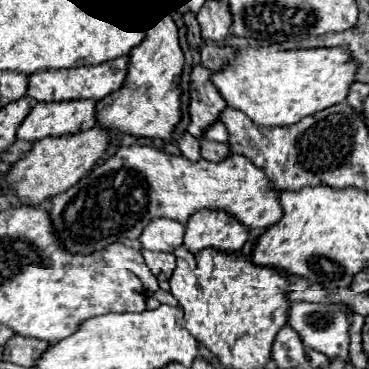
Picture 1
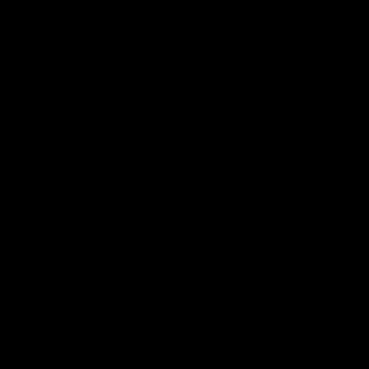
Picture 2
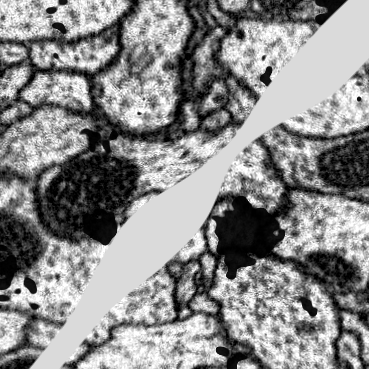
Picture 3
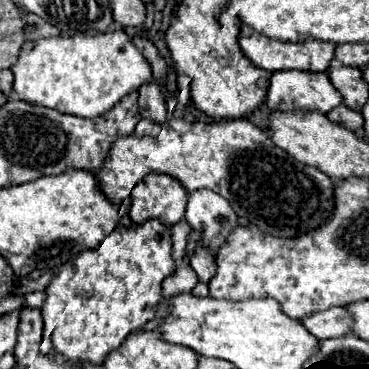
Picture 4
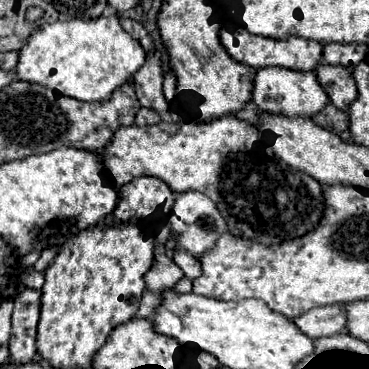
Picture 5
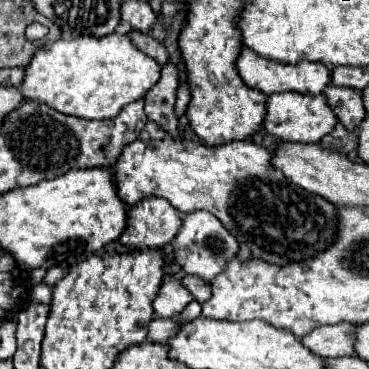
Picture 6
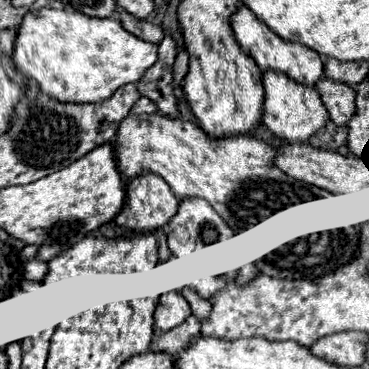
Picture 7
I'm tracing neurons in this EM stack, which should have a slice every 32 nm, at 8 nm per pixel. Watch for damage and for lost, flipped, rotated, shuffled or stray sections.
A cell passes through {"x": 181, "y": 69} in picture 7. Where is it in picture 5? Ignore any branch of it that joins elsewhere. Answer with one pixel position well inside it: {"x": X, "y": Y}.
{"x": 169, "y": 83}

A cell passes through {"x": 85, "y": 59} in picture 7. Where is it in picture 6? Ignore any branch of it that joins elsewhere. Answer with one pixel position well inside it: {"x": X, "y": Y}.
{"x": 92, "y": 77}

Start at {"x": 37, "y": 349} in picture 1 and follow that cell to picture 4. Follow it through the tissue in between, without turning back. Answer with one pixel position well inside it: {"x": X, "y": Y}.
{"x": 335, "y": 323}

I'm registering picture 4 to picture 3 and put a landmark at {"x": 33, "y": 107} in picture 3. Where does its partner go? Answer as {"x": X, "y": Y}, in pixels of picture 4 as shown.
{"x": 324, "y": 110}

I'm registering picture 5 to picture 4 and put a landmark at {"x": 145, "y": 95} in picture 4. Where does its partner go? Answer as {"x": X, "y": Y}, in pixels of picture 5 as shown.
{"x": 139, "y": 82}

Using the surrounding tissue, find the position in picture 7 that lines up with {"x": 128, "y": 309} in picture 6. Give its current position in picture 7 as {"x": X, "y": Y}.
{"x": 131, "y": 320}

